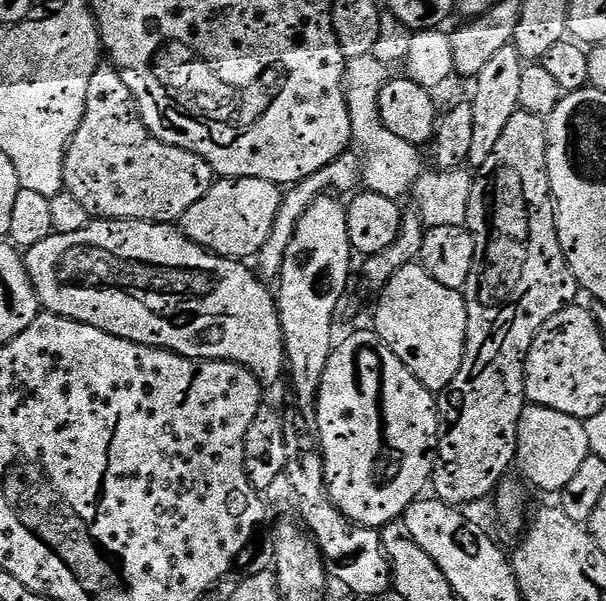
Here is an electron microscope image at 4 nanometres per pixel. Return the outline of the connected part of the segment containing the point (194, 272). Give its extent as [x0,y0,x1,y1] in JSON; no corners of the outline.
[23,219,287,389]

